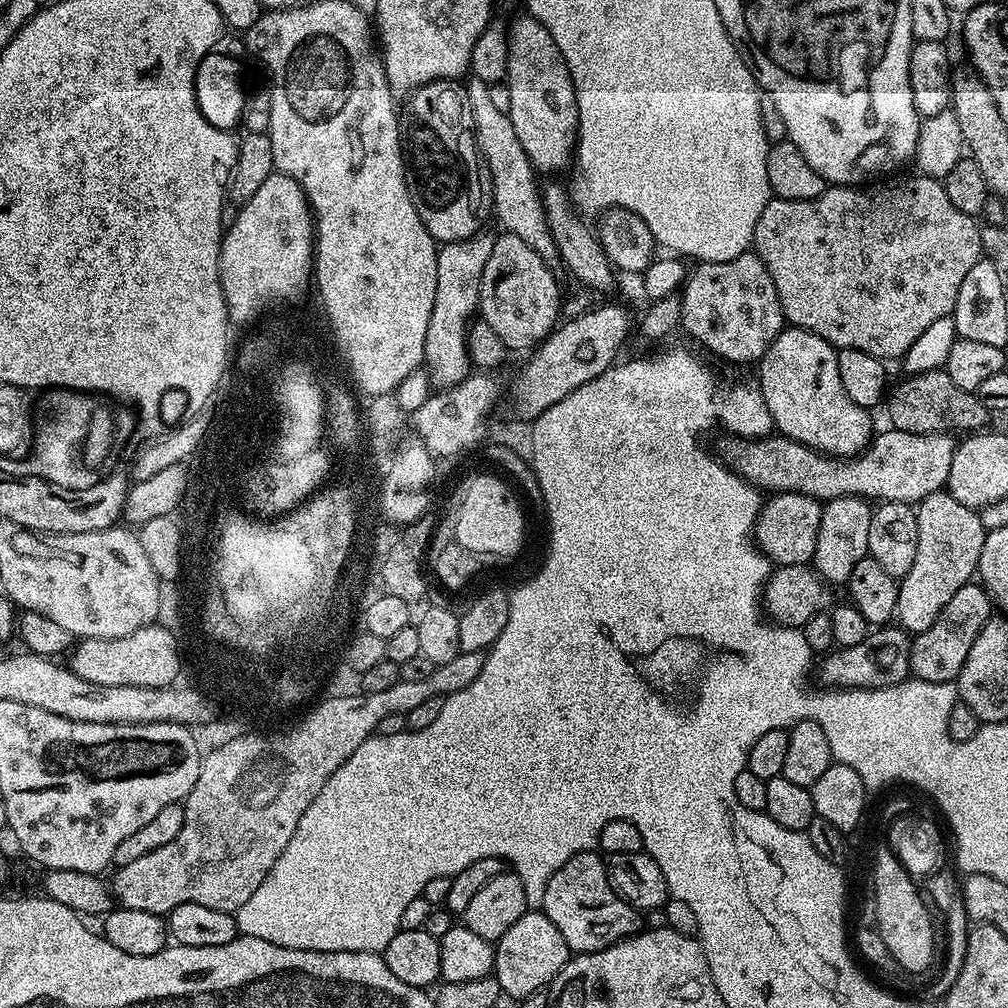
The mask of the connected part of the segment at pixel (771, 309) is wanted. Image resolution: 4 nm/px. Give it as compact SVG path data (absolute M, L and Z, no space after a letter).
M755 251L724 259L728 260L708 260L687 273L680 296L680 322L683 331L688 331L706 351L732 364L755 365L786 327L778 290L774 290L774 278Z

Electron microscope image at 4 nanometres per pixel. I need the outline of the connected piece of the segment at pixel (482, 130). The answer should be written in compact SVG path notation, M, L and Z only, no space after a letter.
M475 78L469 81L466 87L476 123L476 141L484 158L484 166L492 179L492 207L495 219L500 219L507 231L522 238L522 242L526 242L530 250L538 253L549 266L555 265L558 253L546 220L546 210L542 206L541 185L538 180L536 184L538 173L532 167L526 150L522 150L522 142L518 142L511 115L498 110L498 105L490 99L489 84Z

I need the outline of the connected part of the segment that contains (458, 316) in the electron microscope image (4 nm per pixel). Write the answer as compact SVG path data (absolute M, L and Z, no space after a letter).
M490 234L471 236L458 242L440 244L438 258L438 290L434 294L434 310L430 316L430 330L426 332L426 350L423 367L428 370L428 377L437 389L454 388L461 380L470 375L470 359L468 357L468 330L480 307L480 287L482 274L486 270L486 262L490 252L494 250L496 236Z

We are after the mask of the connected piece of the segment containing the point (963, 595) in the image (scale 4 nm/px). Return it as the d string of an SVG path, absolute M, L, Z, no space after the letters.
M970 582L962 586L962 590L958 590L958 594L954 594L946 606L942 606L942 614L934 618L934 626L912 640L911 675L917 680L935 684L953 683L960 675L962 662L966 662L966 654L970 654L970 646L974 646L974 638L978 638L978 630L982 630L993 615L993 604L979 583Z

